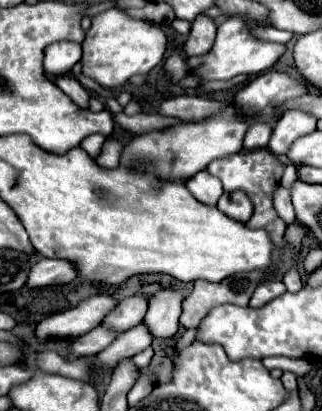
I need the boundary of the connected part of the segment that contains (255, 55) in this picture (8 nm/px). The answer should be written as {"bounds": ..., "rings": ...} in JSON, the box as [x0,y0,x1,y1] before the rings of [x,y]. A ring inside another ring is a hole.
{"bounds":[187,16,287,82],"rings":[[[231,16],[219,24],[215,48],[205,56],[187,58],[187,62],[191,66],[191,72],[199,74],[203,78],[203,82],[207,82],[207,80],[231,80],[233,76],[239,76],[239,74],[261,74],[261,72],[269,70],[283,56],[285,50],[287,50],[285,44],[255,38],[251,28],[247,26],[247,22],[243,22],[237,16]]]}

